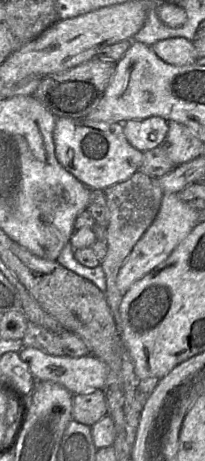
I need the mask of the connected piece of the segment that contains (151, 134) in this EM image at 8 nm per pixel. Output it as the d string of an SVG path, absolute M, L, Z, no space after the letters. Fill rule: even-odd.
M161 117L128 120L123 123L124 134L135 149L145 152L162 145L169 130L168 122Z

